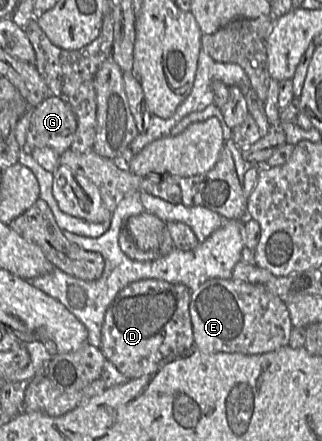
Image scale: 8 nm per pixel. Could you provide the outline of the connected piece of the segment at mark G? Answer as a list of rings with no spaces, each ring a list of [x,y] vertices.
[[[51,95],[32,109],[24,150],[31,153],[35,148],[49,147],[61,156],[70,149],[76,130],[77,118],[71,104],[61,96]]]

